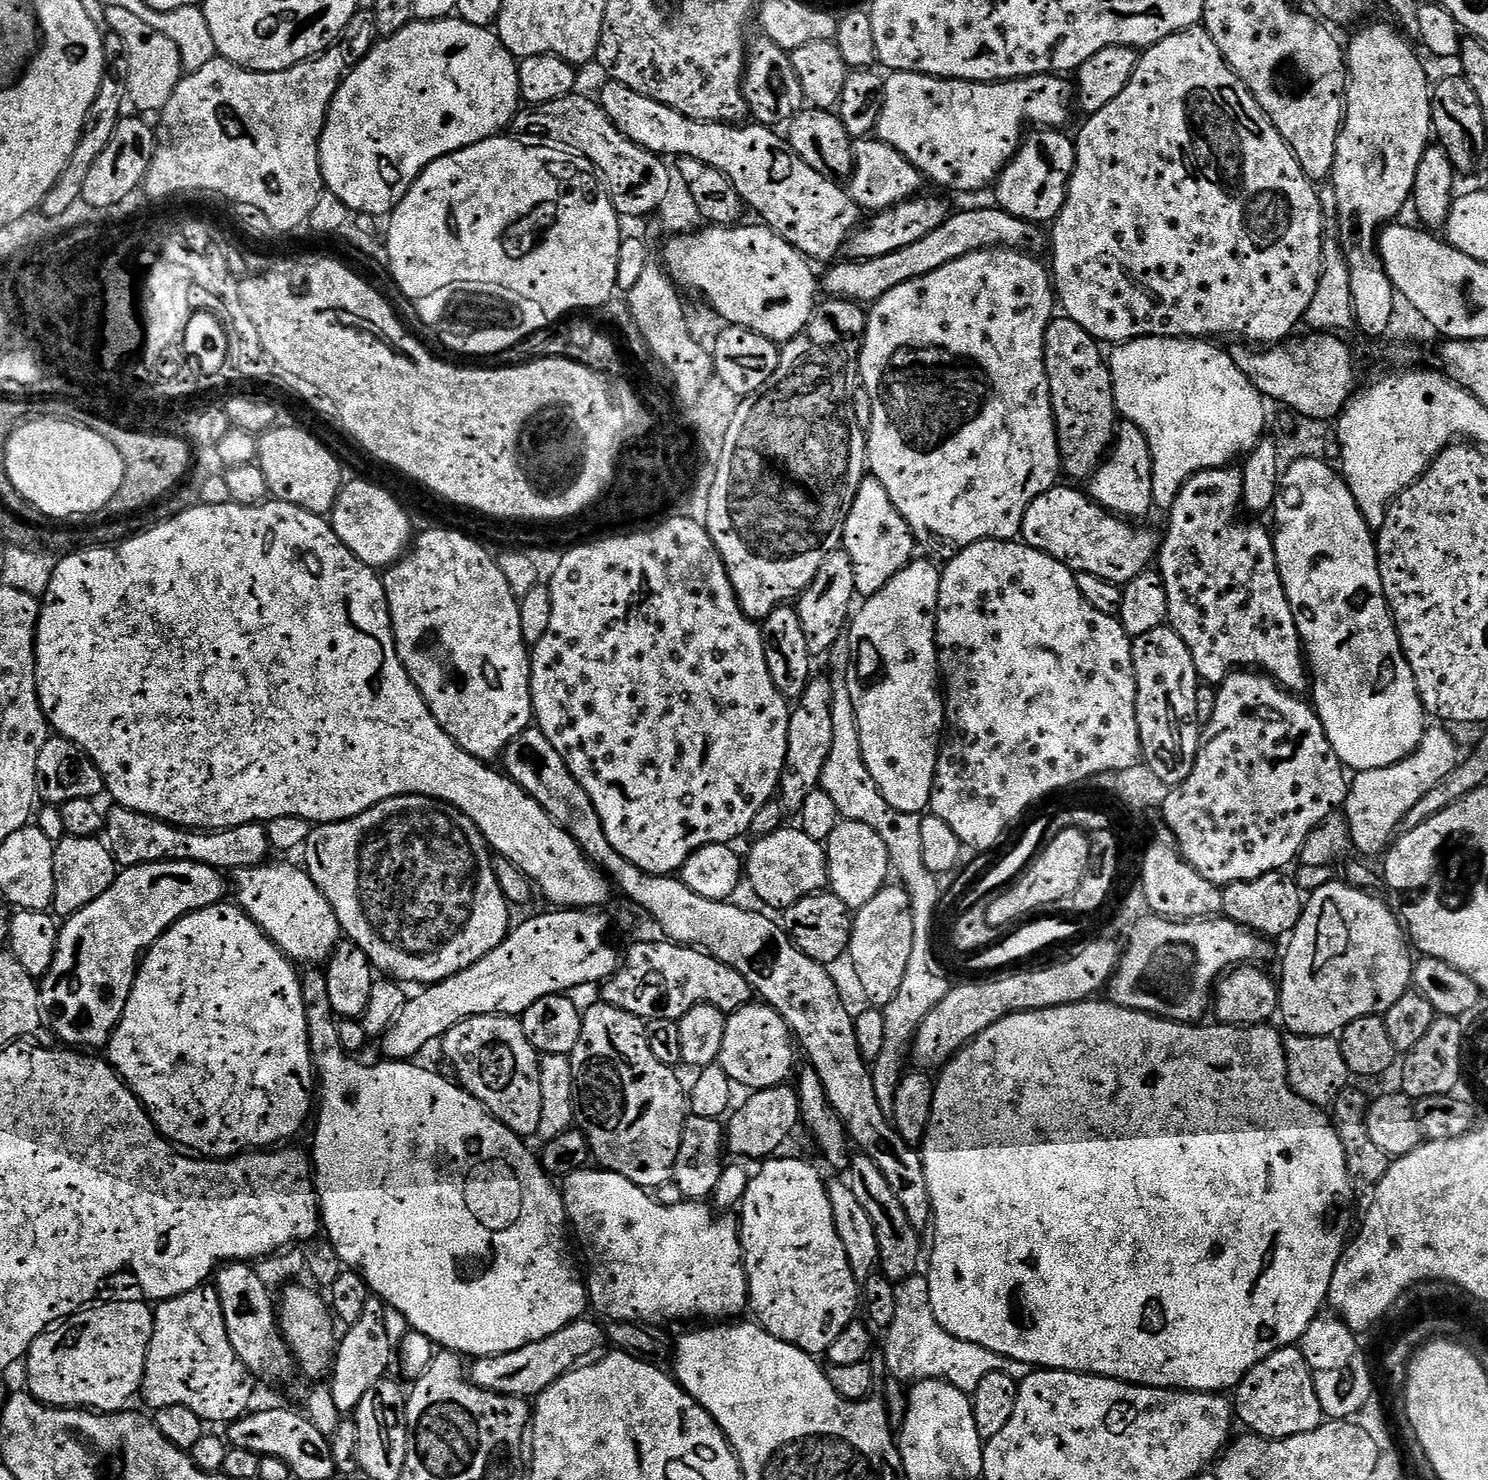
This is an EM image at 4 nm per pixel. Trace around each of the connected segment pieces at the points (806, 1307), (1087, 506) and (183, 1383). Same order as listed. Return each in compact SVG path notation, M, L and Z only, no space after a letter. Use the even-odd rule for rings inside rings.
M792 1156L778 1159L768 1158L759 1165L761 1168L749 1179L738 1212L740 1245L748 1273L748 1298L751 1311L756 1311L755 1319L764 1331L816 1358L819 1352L826 1354L830 1346L834 1346L834 1338L857 1319L858 1283L835 1229L825 1178L820 1177L814 1165L804 1160L795 1160Z
M1057 486L1036 498L1030 510L1026 510L1022 529L1023 543L1046 553L1047 556L1053 556L1055 560L1062 562L1075 573L1094 574L1112 584L1123 586L1130 583L1138 574L1149 571L1158 556L1158 536L1155 536L1148 528L1135 528L1132 525L1135 523L1112 515L1111 512L1107 512L1103 506L1096 503L1091 496L1085 494L1081 489L1080 492L1076 488Z
M215 1287L195 1288L155 1305L154 1330L142 1385L142 1400L144 1396L149 1409L186 1406L186 1410L194 1410L209 1425L227 1426L253 1407L252 1384L252 1373L234 1354L234 1346L230 1346L226 1314L222 1314L222 1302Z

